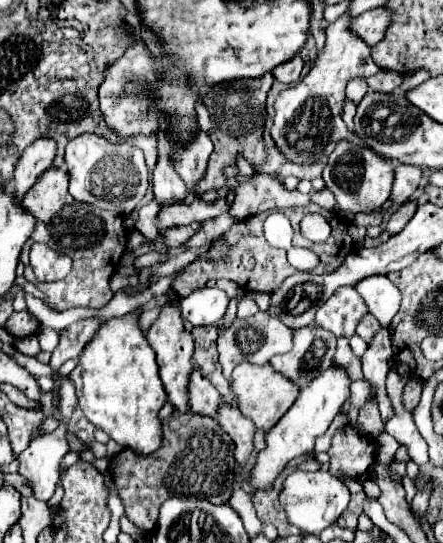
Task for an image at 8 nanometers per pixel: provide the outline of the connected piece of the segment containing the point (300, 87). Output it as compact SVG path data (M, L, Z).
M347 16L335 20L325 32L327 34L325 48L317 54L309 74L299 84L283 90L275 98L275 118L269 134L279 152L289 162L295 164L325 162L333 152L333 148L337 146L337 142L341 140L367 148L363 140L359 140L353 132L349 132L349 128L341 120L341 108L347 82L357 76L363 78L373 76L379 72L379 66L371 60L371 48L349 32L349 24L351 20L347 20Z

